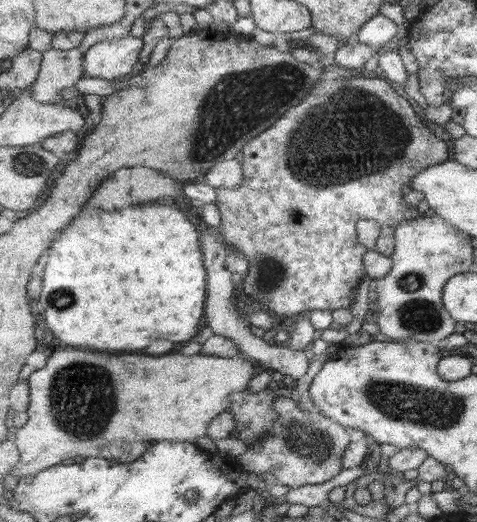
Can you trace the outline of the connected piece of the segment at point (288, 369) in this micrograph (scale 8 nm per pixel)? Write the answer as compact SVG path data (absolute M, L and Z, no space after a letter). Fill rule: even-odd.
M209 228L206 231L216 233L202 237L202 246L204 246L204 263L208 272L208 309L205 315L209 321L209 333L223 335L232 341L235 341L240 348L243 356L253 360L258 365L268 369L278 371L283 375L289 375L292 379L297 380L306 375L310 367L310 359L304 353L304 350L293 350L287 344L275 344L271 341L264 342L260 332L257 332L248 318L244 317L243 309L236 305L234 299L234 283L232 283L232 272L227 268L226 242L217 230Z

